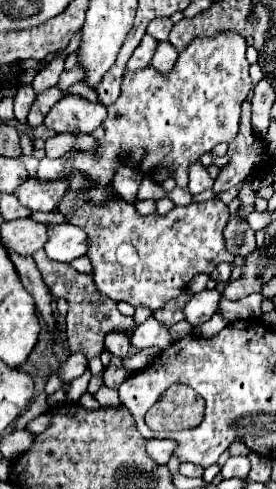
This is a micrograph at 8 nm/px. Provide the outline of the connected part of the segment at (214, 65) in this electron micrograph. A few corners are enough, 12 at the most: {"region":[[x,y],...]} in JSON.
{"region":[[196,37],[170,73],[126,71],[96,151],[38,177],[110,185],[188,167],[238,135],[246,39]]}

